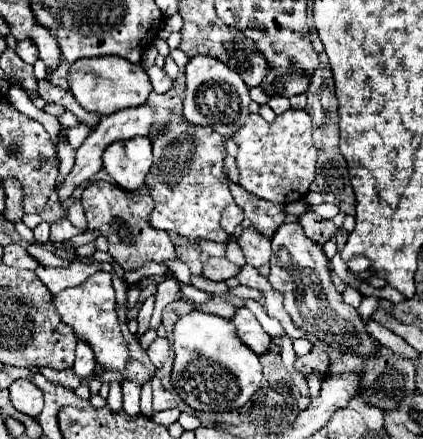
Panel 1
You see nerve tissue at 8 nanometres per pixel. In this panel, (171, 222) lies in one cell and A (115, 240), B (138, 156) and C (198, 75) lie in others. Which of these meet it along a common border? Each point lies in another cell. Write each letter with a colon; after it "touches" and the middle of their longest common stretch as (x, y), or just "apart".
A: touches (151, 213)
B: touches (153, 159)
C: touches (204, 125)

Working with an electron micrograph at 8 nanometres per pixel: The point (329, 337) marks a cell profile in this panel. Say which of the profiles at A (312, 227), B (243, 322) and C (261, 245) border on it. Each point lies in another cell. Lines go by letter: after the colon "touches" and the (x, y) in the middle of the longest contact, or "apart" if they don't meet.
A: touches (307, 235)
B: apart
C: touches (271, 250)

